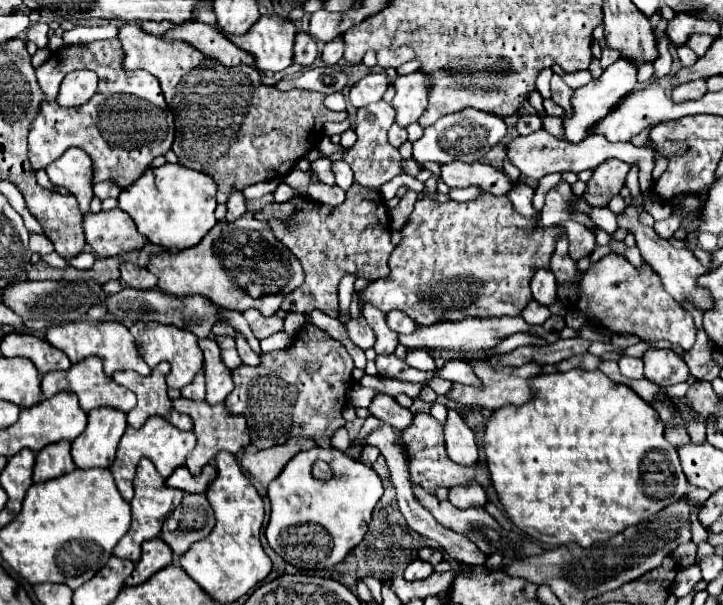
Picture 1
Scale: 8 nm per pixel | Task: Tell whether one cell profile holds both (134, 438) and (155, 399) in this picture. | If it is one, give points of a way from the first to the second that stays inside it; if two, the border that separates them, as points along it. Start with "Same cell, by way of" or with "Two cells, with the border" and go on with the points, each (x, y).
Two cells, with the border (128, 426), (138, 429), (151, 417), (159, 416), (166, 419), (171, 425), (178, 427), (181, 431), (193, 430)

